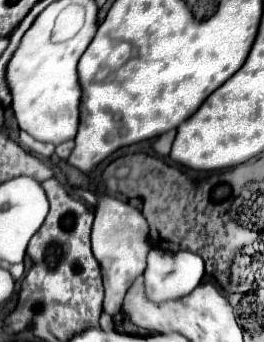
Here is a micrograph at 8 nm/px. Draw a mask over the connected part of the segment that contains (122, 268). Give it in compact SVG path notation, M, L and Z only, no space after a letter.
M98 195L96 219L94 219L94 227L92 227L92 251L100 263L102 279L106 285L104 307L106 307L106 311L120 311L122 299L124 299L128 287L146 267L150 243L148 243L148 223L146 223L144 215L136 207L132 207L124 201L116 201L112 197Z

